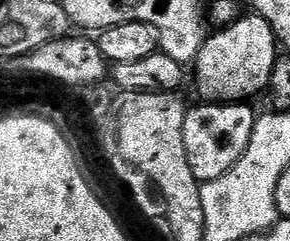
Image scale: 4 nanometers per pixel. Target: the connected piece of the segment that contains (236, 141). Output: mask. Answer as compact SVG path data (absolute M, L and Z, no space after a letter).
M199 102L188 107L185 118L185 154L189 158L189 170L201 182L221 178L230 170L249 146L249 140L253 135L253 128L257 119L247 102L236 102L234 104L212 104L210 102Z

